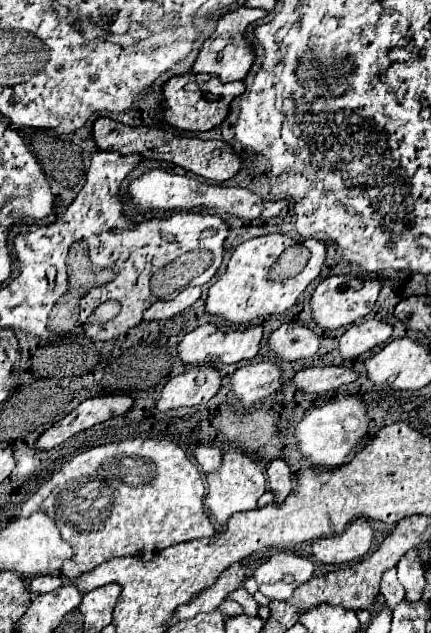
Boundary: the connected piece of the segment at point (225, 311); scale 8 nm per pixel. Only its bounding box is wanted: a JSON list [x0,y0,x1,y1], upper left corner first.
[206,233,326,323]

